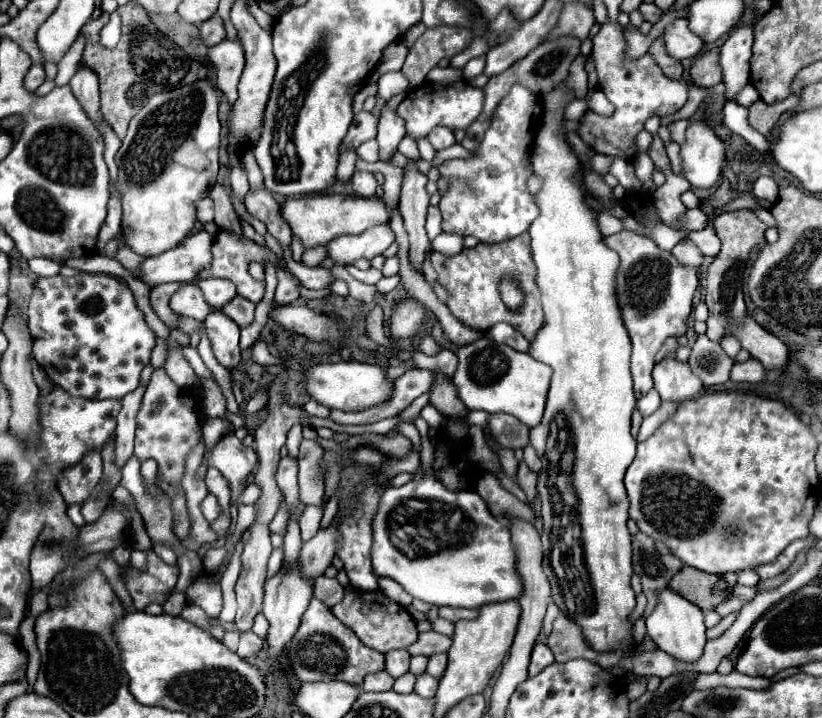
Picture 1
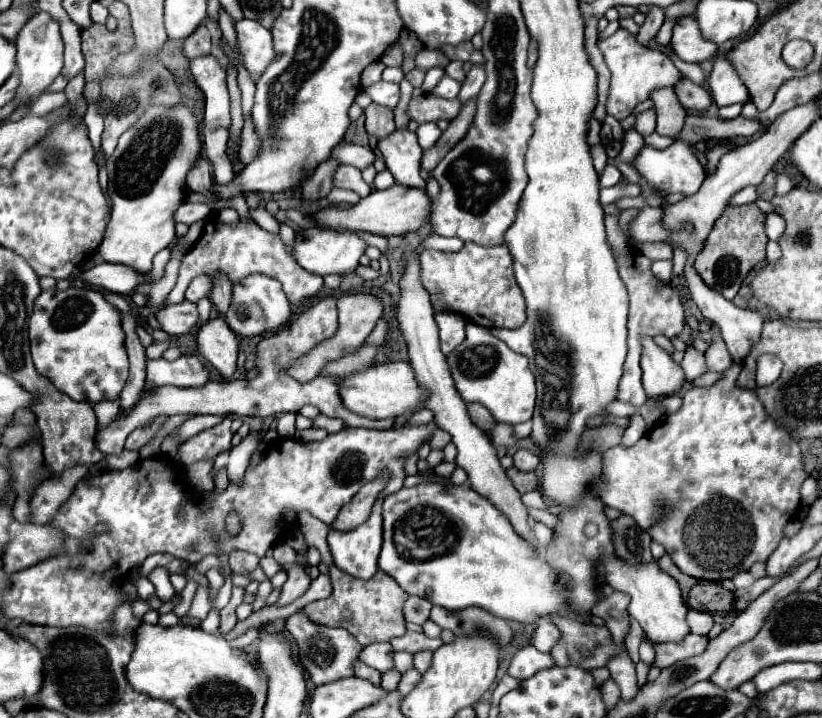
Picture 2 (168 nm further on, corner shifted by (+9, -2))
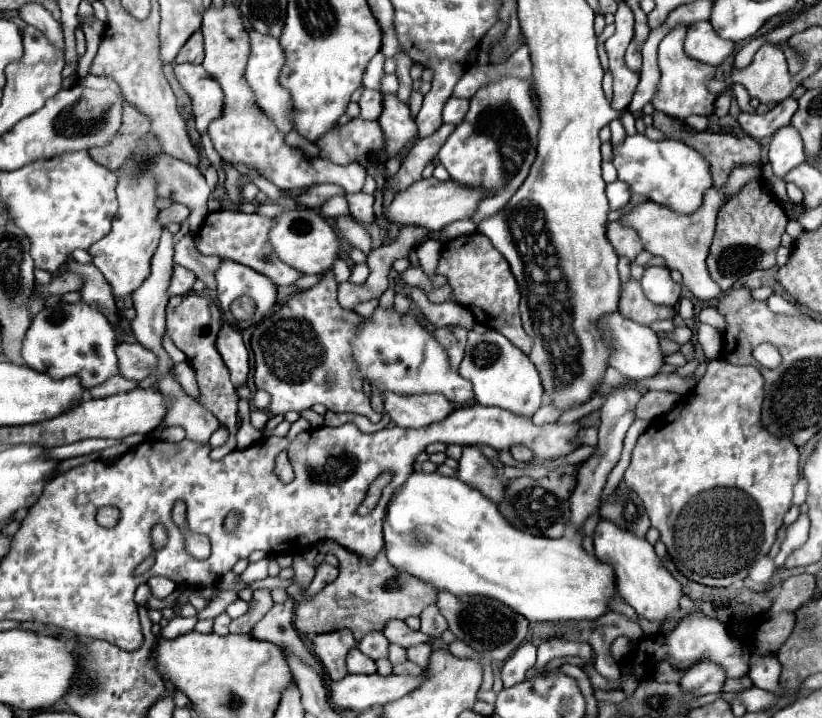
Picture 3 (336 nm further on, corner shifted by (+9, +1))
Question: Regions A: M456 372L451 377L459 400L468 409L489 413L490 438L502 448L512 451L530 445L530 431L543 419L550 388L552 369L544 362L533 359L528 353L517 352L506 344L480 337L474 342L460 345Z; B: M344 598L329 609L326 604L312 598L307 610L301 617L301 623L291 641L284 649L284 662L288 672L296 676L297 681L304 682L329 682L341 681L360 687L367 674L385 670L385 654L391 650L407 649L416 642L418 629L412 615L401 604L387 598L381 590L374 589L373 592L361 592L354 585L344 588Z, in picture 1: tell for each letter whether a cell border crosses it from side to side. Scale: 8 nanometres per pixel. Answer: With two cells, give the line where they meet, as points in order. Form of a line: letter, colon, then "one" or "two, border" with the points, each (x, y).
A: two, border (489, 415), (500, 412), (509, 413), (531, 427)
B: two, border (330, 609), (368, 647), (378, 650), (384, 655)

